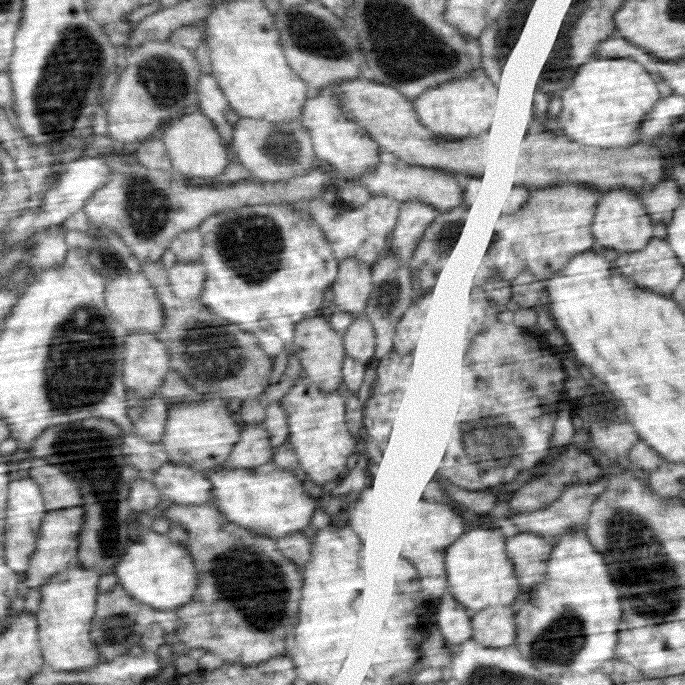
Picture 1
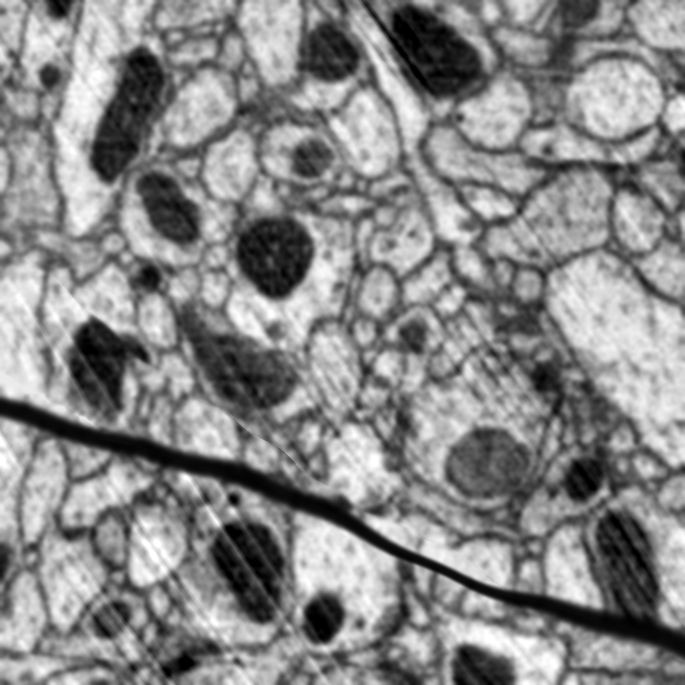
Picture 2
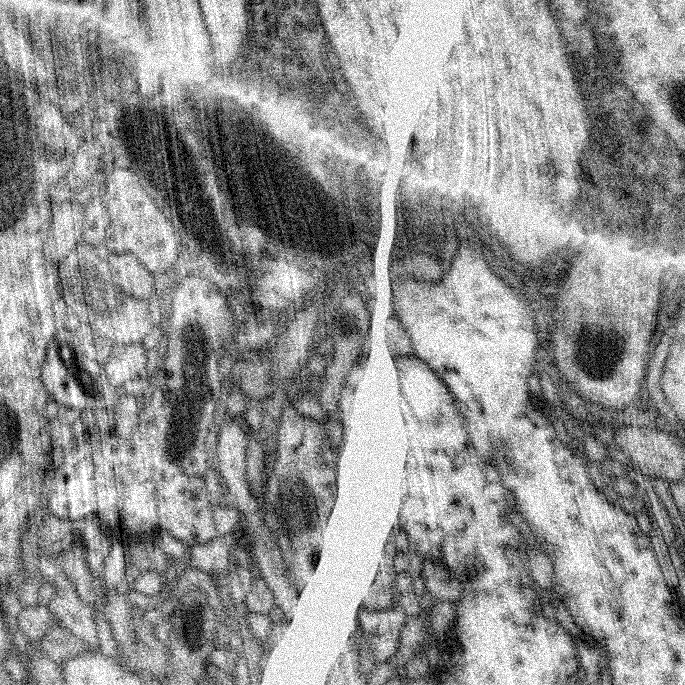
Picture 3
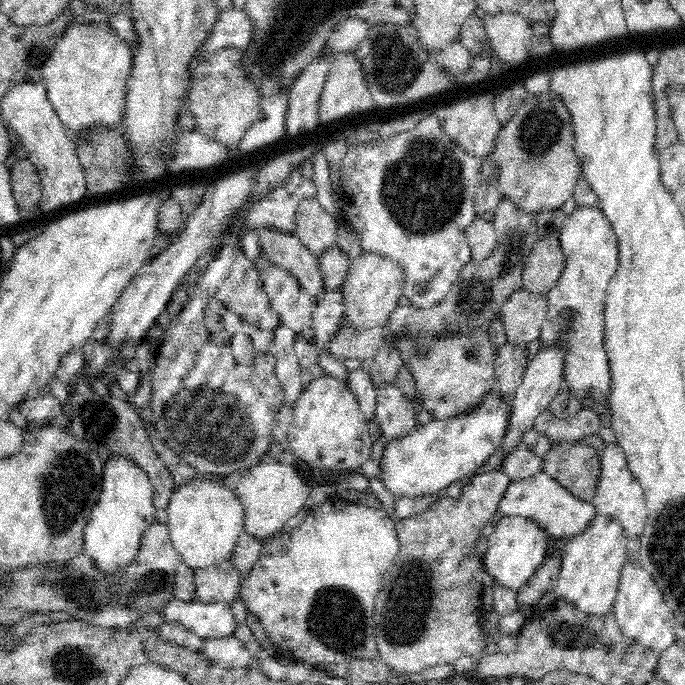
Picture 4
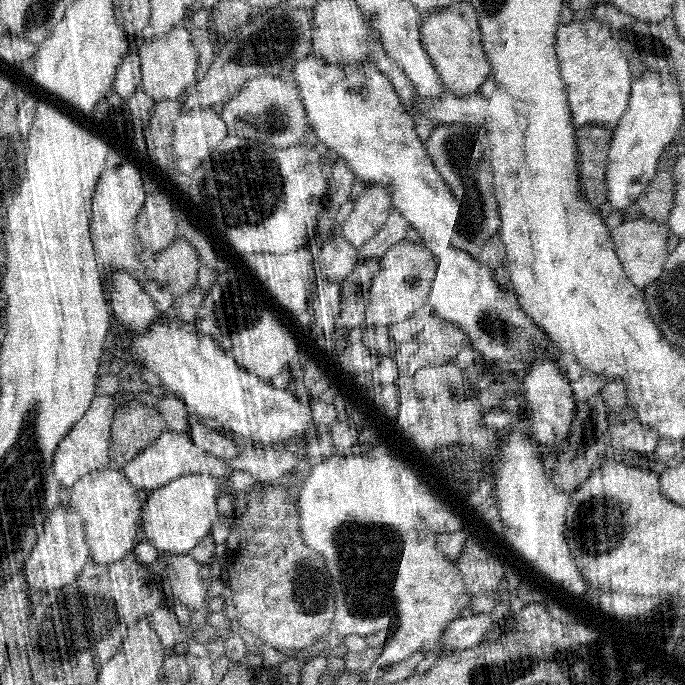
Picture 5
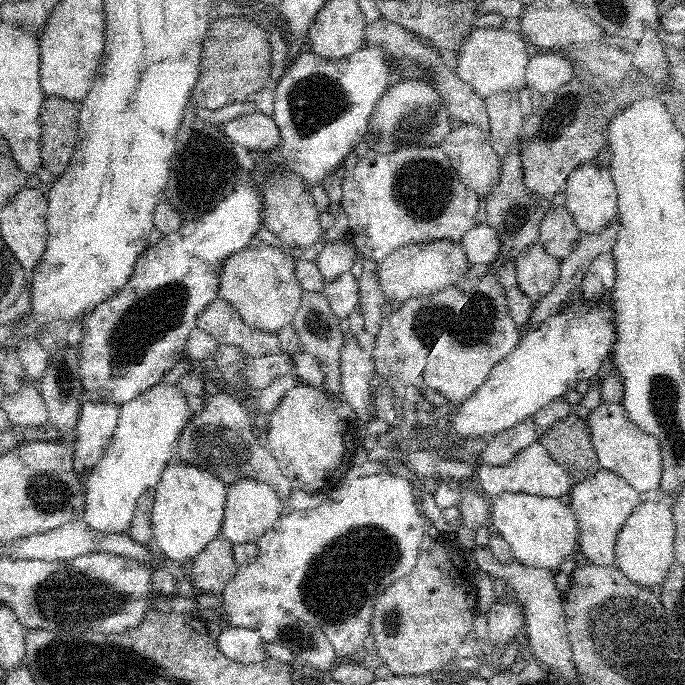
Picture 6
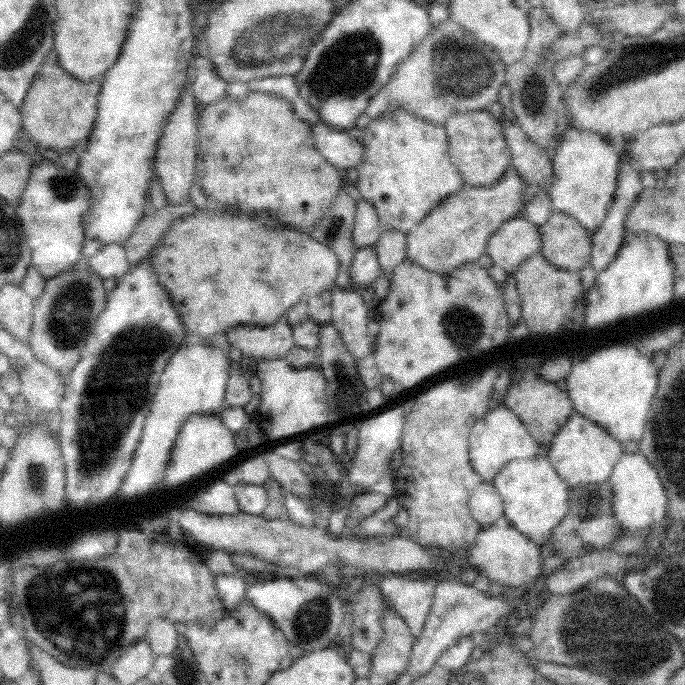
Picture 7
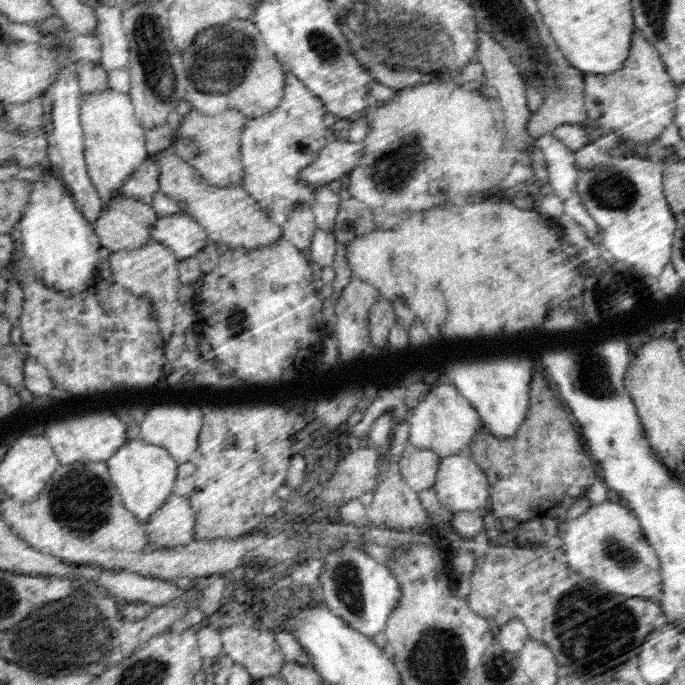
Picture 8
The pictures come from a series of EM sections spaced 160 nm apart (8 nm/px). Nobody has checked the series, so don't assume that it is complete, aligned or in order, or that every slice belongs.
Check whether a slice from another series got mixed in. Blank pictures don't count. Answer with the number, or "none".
3

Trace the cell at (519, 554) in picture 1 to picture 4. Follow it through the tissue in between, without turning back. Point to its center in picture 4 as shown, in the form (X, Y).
(113, 599)

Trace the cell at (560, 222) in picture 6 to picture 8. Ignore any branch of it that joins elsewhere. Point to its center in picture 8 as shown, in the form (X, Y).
(125, 224)

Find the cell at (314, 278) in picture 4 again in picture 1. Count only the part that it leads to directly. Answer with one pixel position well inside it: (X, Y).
(413, 219)

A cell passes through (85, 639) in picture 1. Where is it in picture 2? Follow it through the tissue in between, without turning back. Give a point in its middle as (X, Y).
(70, 575)

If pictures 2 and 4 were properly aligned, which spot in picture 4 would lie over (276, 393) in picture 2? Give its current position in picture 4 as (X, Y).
(418, 349)

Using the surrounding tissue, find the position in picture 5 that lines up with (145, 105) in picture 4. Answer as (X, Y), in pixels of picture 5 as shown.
(533, 115)

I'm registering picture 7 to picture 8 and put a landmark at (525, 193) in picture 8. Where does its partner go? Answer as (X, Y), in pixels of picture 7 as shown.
(168, 189)

